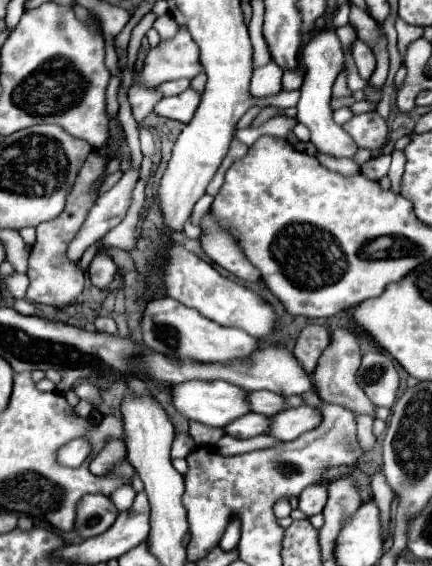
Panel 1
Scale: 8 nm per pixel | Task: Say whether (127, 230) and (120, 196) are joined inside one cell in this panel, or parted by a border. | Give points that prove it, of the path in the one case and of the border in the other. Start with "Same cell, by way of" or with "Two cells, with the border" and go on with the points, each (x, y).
Two cells, with the border (101, 240), (112, 228), (119, 226), (120, 222), (123, 222), (131, 206), (135, 185), (139, 181)

